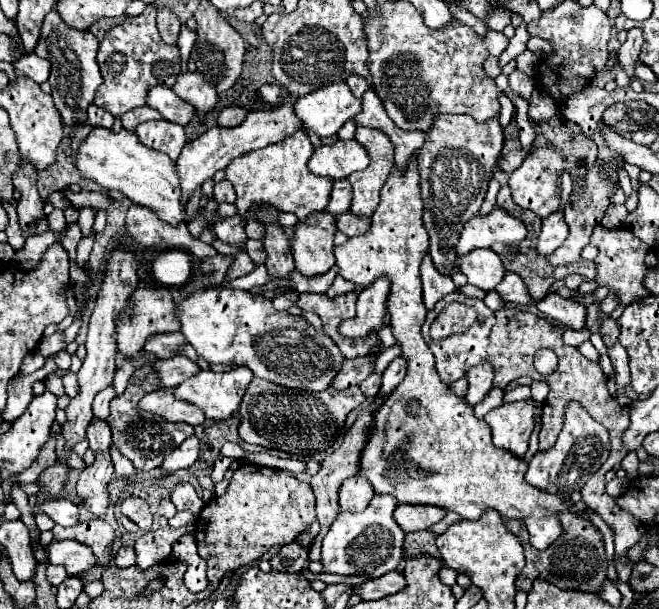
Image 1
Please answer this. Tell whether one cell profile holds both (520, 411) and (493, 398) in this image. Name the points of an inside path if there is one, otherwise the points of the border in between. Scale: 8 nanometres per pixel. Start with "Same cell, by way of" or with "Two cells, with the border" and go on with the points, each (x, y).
Two cells, with the border (484, 419), (487, 412), (490, 412), (493, 408), (498, 408), (504, 402)

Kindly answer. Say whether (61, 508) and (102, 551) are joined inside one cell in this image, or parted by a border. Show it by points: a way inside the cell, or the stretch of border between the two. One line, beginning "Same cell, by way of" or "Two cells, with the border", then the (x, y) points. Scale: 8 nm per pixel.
Two cells, with the border (56, 525), (71, 527), (77, 525), (80, 522)

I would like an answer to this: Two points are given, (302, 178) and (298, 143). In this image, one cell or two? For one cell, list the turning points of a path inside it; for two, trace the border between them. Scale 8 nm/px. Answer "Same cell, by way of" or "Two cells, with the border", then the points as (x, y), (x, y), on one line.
Same cell, by way of (300, 161)

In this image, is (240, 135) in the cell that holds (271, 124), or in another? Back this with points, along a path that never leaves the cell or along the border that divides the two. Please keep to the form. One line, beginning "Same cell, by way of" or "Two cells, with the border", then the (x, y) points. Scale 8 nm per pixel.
Same cell, by way of (256, 129)

